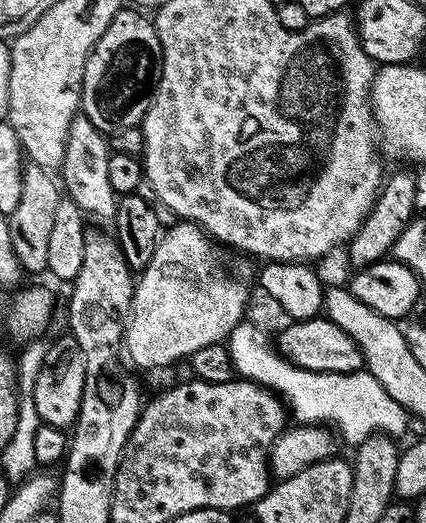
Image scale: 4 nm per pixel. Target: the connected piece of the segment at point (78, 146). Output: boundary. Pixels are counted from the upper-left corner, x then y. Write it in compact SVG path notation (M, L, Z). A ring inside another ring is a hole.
M80 113L73 117L61 168L61 183L66 198L73 200L83 210L84 216L95 225L114 224L117 213L119 200L113 185L109 185L109 157L112 153L108 136L97 130L87 115Z

